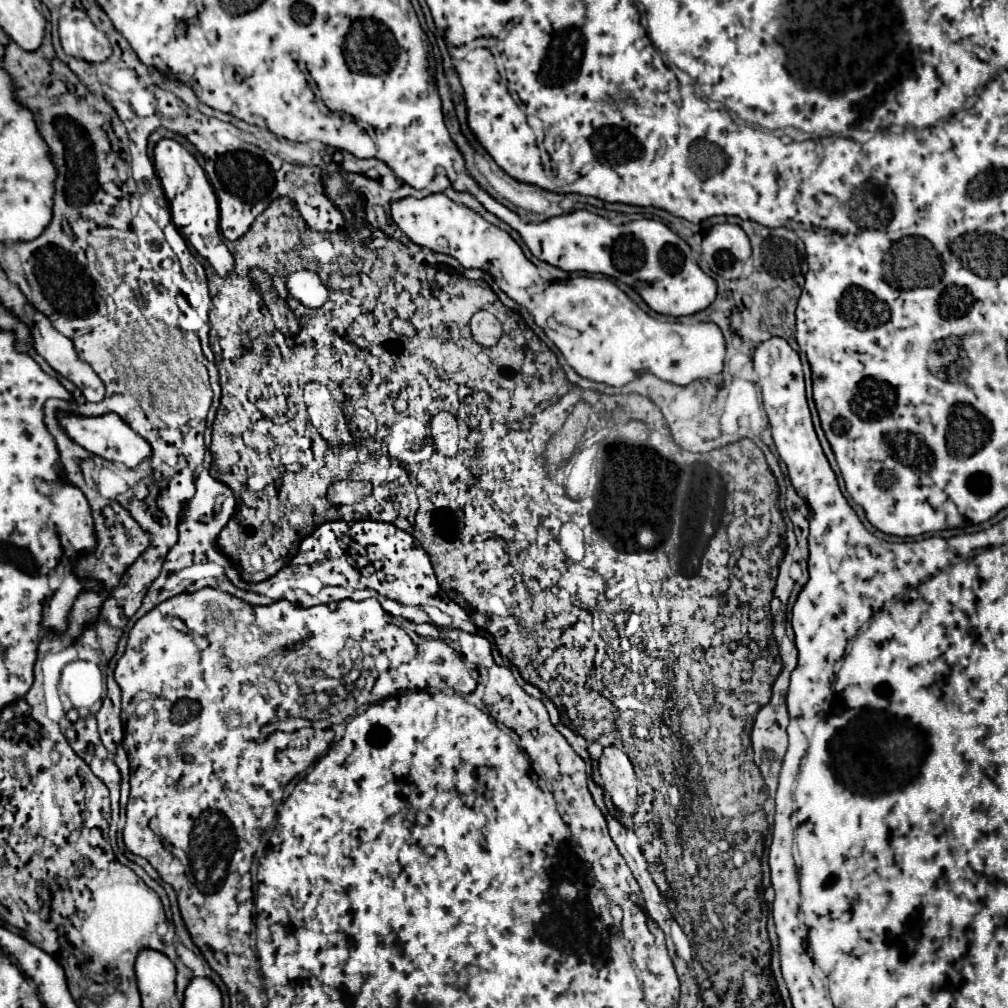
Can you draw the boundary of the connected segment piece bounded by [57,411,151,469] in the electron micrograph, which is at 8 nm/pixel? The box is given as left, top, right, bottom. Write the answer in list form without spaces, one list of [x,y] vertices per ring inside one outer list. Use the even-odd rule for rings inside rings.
[[[57,411],[57,421],[59,421],[61,429],[75,443],[79,443],[83,449],[87,449],[93,455],[99,455],[99,457],[103,457],[107,461],[121,463],[121,465],[125,465],[129,469],[137,467],[151,453],[149,443],[143,441],[139,435],[135,435],[135,431],[117,413],[103,413],[103,415],[97,415],[97,417],[83,417],[83,415]]]

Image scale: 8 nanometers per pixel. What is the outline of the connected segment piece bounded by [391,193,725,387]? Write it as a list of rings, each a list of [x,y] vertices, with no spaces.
[[[435,193],[425,199],[401,199],[397,203],[391,203],[391,219],[399,225],[399,229],[417,245],[427,247],[437,253],[445,253],[455,257],[463,267],[483,269],[489,271],[495,279],[495,283],[505,291],[513,301],[523,305],[535,319],[535,323],[545,331],[545,335],[555,343],[555,347],[563,353],[567,363],[585,379],[623,387],[633,377],[641,373],[653,373],[663,381],[687,385],[695,379],[705,379],[719,375],[723,369],[723,357],[725,357],[725,341],[721,335],[721,329],[713,323],[669,323],[669,321],[657,321],[645,311],[637,307],[615,283],[609,279],[593,279],[593,277],[575,277],[569,281],[555,281],[545,283],[537,267],[523,255],[521,247],[513,241],[513,237],[485,221],[479,213],[467,209],[465,205],[453,203],[447,195]]]

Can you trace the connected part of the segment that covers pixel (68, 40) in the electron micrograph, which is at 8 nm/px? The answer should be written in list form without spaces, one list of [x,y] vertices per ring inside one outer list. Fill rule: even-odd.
[[[73,9],[59,19],[59,39],[67,55],[89,63],[105,61],[111,55],[107,35],[103,35],[81,9]]]

